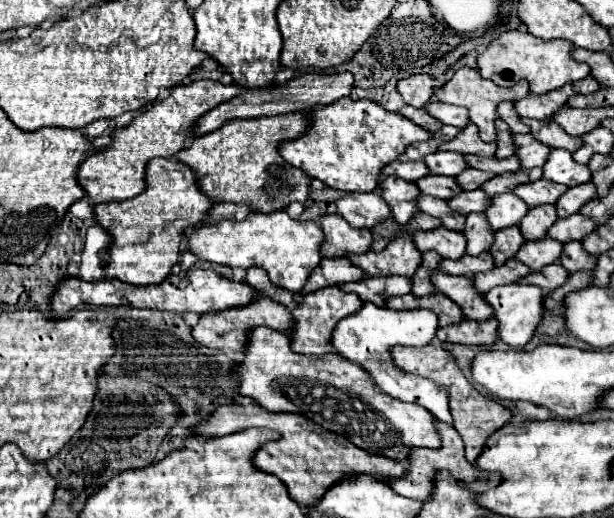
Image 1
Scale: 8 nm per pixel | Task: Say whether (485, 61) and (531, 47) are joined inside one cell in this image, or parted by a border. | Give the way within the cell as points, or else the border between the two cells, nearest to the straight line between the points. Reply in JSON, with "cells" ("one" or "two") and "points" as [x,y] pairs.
{"cells":"one","points":[[510,51]]}

